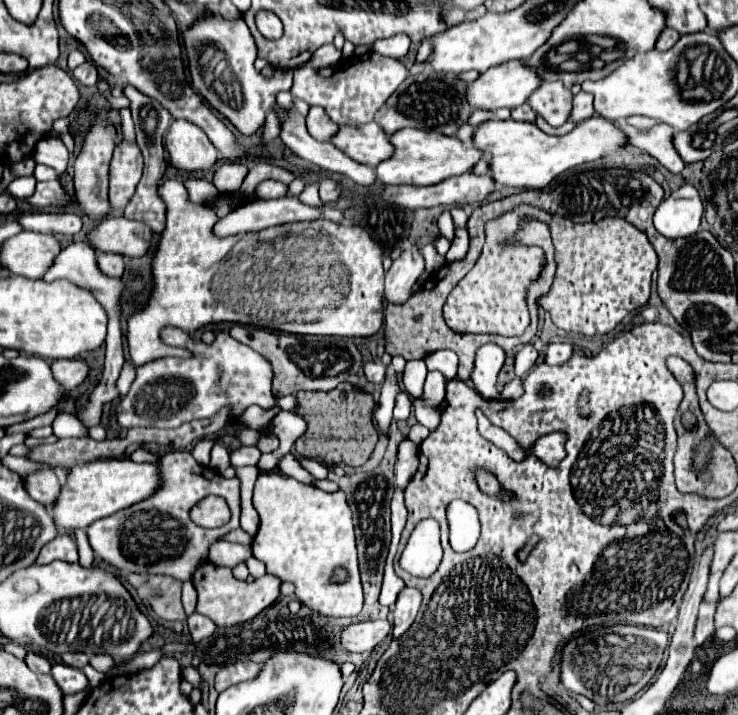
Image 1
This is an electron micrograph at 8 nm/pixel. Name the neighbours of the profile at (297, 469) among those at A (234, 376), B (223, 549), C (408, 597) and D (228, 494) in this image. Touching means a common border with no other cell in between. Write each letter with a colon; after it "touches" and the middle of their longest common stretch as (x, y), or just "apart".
A: apart
B: apart
C: apart
D: apart

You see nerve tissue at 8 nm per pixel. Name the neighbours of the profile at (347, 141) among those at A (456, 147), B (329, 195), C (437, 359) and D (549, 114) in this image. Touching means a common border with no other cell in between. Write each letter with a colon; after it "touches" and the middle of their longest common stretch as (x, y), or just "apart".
A: touches (391, 152)
B: apart
C: apart
D: apart

